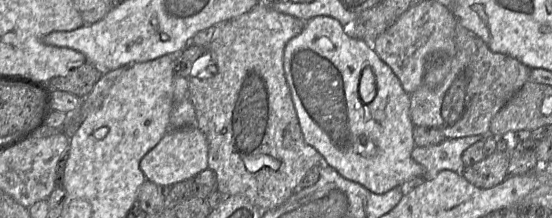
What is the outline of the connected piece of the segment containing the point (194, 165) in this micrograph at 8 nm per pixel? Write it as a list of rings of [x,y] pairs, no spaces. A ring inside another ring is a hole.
[[[196,126],[169,129],[159,143],[143,156],[139,165],[146,180],[160,187],[169,187],[207,169],[208,153],[207,138]]]

